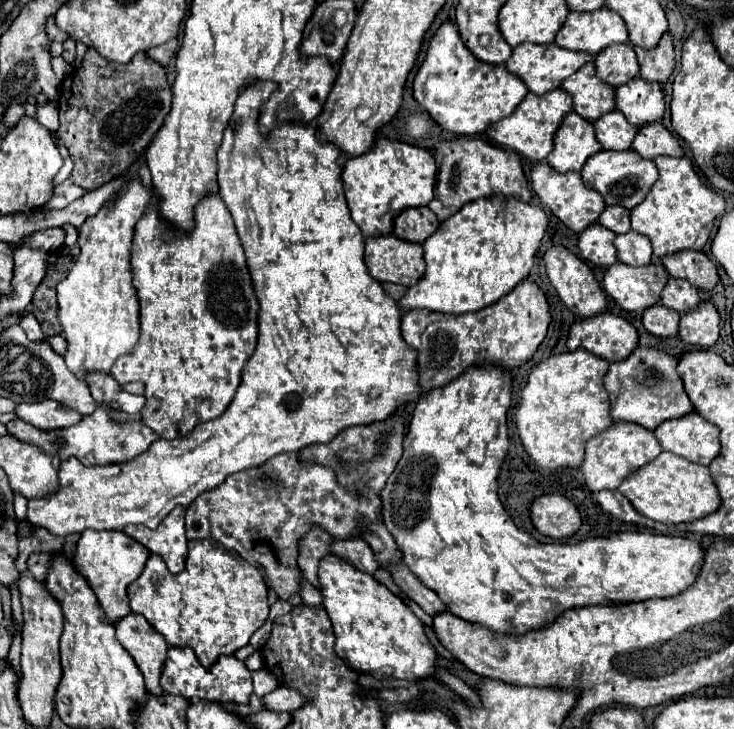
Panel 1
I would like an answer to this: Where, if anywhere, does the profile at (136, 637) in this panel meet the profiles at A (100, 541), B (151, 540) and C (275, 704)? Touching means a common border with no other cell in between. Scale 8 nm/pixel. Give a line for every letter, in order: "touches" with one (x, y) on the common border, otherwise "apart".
A: touches (123, 617)
B: apart
C: apart

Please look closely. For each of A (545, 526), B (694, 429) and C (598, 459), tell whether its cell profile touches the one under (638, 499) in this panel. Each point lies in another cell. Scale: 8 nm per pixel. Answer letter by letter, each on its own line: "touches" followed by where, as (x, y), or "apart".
A: apart
B: touches (685, 458)
C: touches (638, 468)

